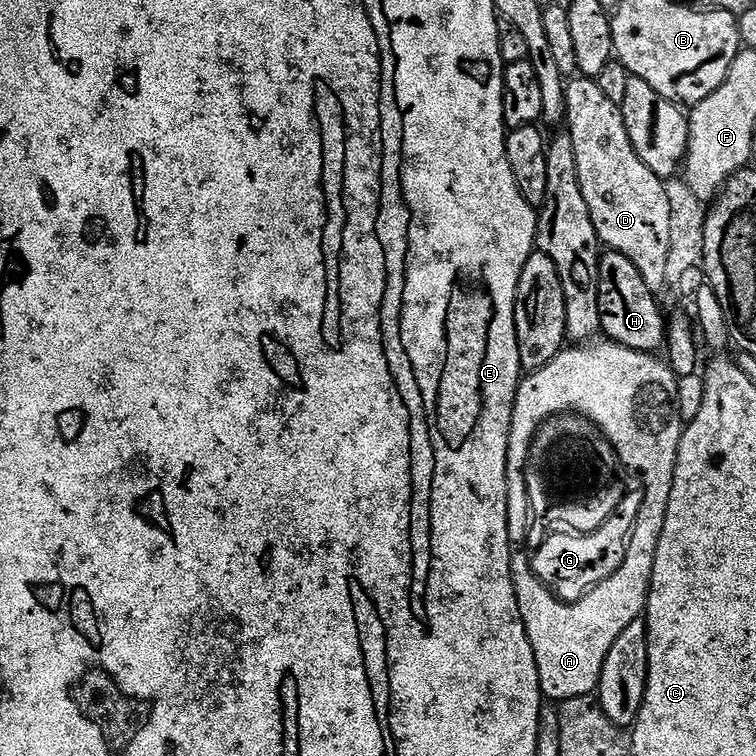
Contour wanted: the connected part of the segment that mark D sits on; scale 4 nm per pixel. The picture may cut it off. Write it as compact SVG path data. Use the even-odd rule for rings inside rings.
M570 79L567 81L565 87L565 102L567 104L567 119L566 119L566 129L572 135L572 152L571 155L574 157L574 167L577 170L577 178L579 180L579 195L582 200L585 200L588 210L586 210L587 217L590 218L595 234L599 243L611 252L620 253L631 260L636 268L638 268L642 278L644 278L644 283L646 286L653 290L659 290L659 288L668 288L674 282L674 276L671 272L668 262L668 202L666 202L665 195L665 183L661 180L661 177L658 177L647 165L643 163L637 156L635 150L632 148L632 140L628 136L628 127L624 125L624 114L621 108L621 105L615 104L606 98L606 94L602 92L600 88L592 88L592 85L596 82L594 79L590 84L574 84Z

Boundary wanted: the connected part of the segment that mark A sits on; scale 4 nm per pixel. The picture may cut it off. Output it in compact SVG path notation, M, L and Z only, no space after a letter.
M529 578L525 584L518 588L520 597L520 617L528 635L530 646L534 650L534 658L538 666L540 691L555 702L573 700L579 696L591 697L600 687L602 666L606 662L606 654L610 654L610 646L630 626L630 622L641 619L645 615L648 602L648 589L645 581L628 580L624 588L619 584L619 579L611 578L602 581L597 588L591 589L587 595L575 602L557 600L539 580Z

